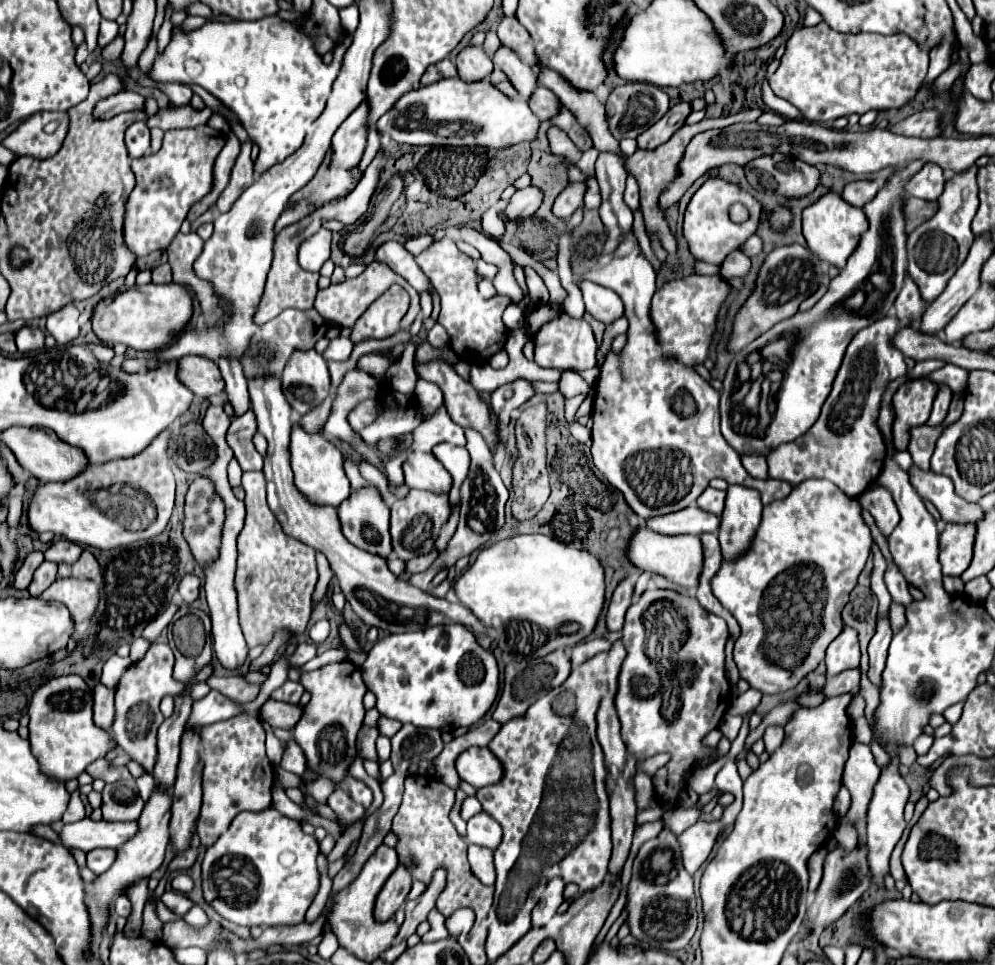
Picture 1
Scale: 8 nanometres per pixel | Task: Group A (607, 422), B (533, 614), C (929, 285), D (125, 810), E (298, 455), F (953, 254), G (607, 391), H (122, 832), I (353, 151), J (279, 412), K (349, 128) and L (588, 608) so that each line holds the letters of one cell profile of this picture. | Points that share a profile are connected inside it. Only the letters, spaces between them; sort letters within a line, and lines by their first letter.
A G
B L
C F
D
E
H
I K
J

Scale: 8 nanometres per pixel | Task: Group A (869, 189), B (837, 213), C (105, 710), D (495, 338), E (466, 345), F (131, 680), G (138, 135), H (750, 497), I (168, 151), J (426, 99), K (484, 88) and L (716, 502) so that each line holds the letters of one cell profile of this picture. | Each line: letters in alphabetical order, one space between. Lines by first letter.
A
B
C
D E
F
G
H
I
J K
L

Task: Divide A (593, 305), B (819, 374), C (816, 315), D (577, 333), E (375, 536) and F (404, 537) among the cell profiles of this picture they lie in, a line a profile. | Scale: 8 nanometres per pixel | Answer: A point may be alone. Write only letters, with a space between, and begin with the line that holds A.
A
B C
D
E
F

